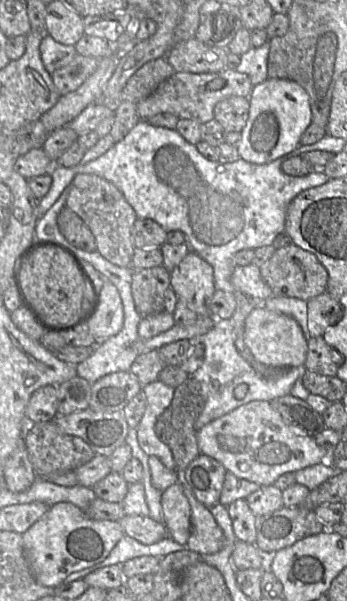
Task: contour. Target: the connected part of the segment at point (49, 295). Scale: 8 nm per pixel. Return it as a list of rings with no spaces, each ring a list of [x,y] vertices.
[[[44,246],[35,250],[23,263],[17,286],[26,303],[46,325],[74,323],[93,300],[92,281],[81,275],[70,254],[61,247]]]

